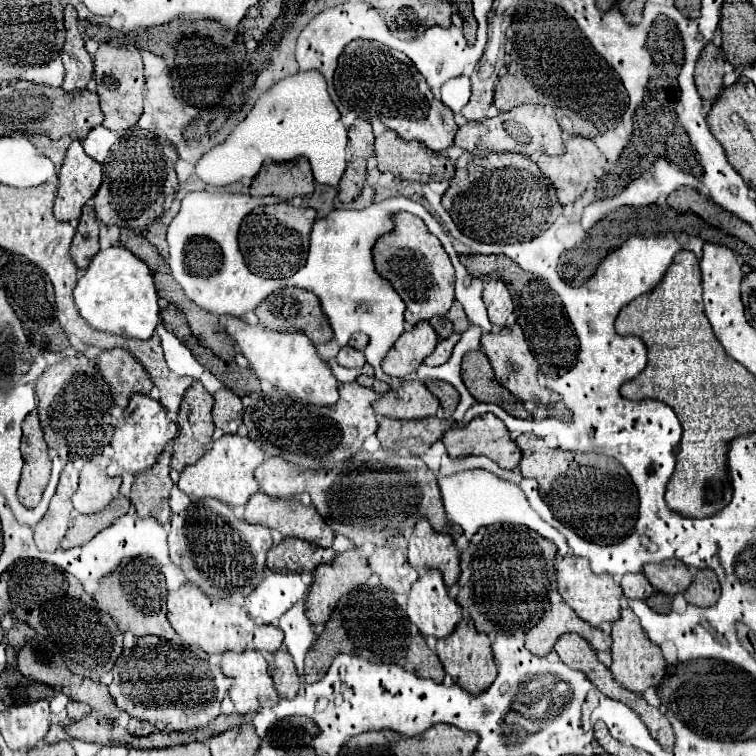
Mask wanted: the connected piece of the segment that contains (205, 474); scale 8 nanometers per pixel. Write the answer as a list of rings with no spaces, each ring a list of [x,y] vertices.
[[[223,435],[213,443],[213,447],[201,457],[197,463],[187,465],[179,477],[179,489],[191,497],[191,501],[199,499],[219,499],[231,507],[243,507],[253,493],[259,491],[259,483],[253,475],[255,467],[265,461],[263,451],[249,439],[241,435]]]

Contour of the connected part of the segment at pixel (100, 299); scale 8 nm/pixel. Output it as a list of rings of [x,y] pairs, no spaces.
[[[109,247],[99,251],[91,259],[85,275],[77,281],[73,297],[81,317],[97,331],[135,339],[149,339],[155,333],[159,321],[159,297],[151,269],[125,247]]]

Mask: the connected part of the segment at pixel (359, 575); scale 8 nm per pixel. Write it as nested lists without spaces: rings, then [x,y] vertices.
[[[349,549],[343,553],[337,553],[333,563],[323,563],[319,569],[315,569],[315,583],[311,587],[311,593],[307,597],[307,617],[313,625],[325,625],[337,605],[337,601],[349,593],[351,589],[365,585],[365,581],[371,577],[371,569],[367,563],[367,557],[361,549]]]

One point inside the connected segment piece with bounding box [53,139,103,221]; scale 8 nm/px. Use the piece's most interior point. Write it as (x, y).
(80, 176)

